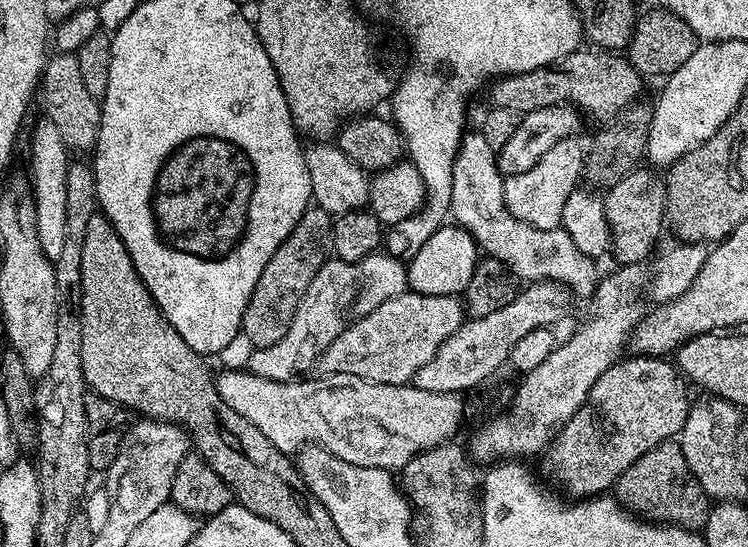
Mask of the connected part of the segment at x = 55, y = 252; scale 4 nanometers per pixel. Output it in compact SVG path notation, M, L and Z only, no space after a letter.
M45 119L32 132L32 180L30 191L36 201L36 229L40 245L49 260L62 254L66 242L66 170L70 163L70 149L64 144L58 126Z

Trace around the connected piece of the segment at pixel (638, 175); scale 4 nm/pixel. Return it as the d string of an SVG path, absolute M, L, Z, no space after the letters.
M637 166L633 172L611 184L607 192L608 196L605 195L603 201L612 231L611 255L616 255L621 265L640 264L651 254L660 236L660 227L666 224L664 180L647 172L644 166Z

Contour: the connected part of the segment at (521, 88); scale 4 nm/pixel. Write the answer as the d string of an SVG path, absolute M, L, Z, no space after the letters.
M608 50L584 51L566 54L555 64L547 64L545 68L499 77L491 85L491 103L495 107L521 114L555 104L570 104L581 109L588 108L589 114L600 120L599 122L608 122L619 117L637 103L636 95L643 90L645 77L623 55L613 54Z

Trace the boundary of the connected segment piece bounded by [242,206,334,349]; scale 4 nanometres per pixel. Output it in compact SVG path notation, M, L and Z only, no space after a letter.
M310 206L298 218L294 230L274 250L270 262L266 262L266 270L262 270L262 278L258 278L258 286L254 286L254 294L250 294L250 302L244 311L242 331L250 338L255 349L274 346L278 338L286 334L310 282L314 282L314 274L333 255L332 222L334 217L326 210Z

